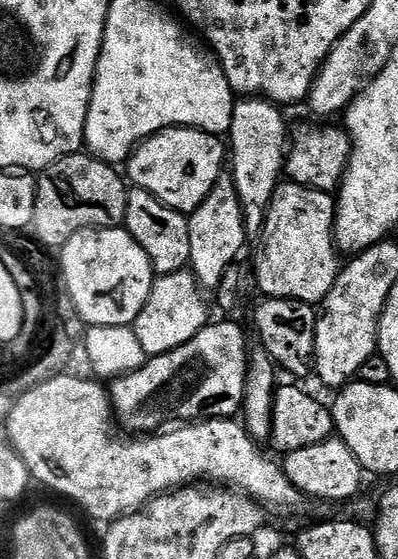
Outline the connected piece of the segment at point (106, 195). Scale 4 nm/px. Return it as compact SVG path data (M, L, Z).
M84 153L85 155L69 155L58 158L52 167L48 168L45 174L38 178L38 186L40 188L47 187L54 191L61 191L61 197L67 197L67 210L77 211L77 215L89 215L89 219L85 219L85 223L77 223L75 226L81 230L90 231L104 229L109 226L120 226L125 219L128 208L128 186L124 176L116 172L118 171L112 164L105 162L96 156Z

